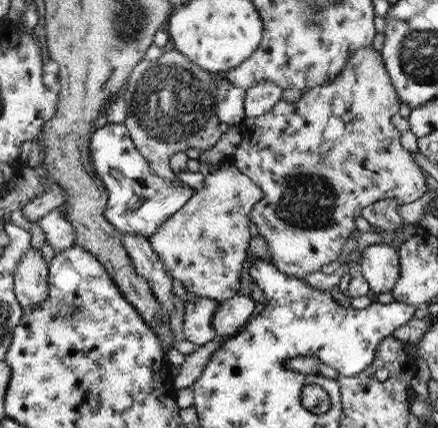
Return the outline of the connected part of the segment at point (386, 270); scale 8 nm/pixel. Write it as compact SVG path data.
M373 243L361 251L361 269L373 297L381 292L391 292L400 280L399 250L387 243Z

